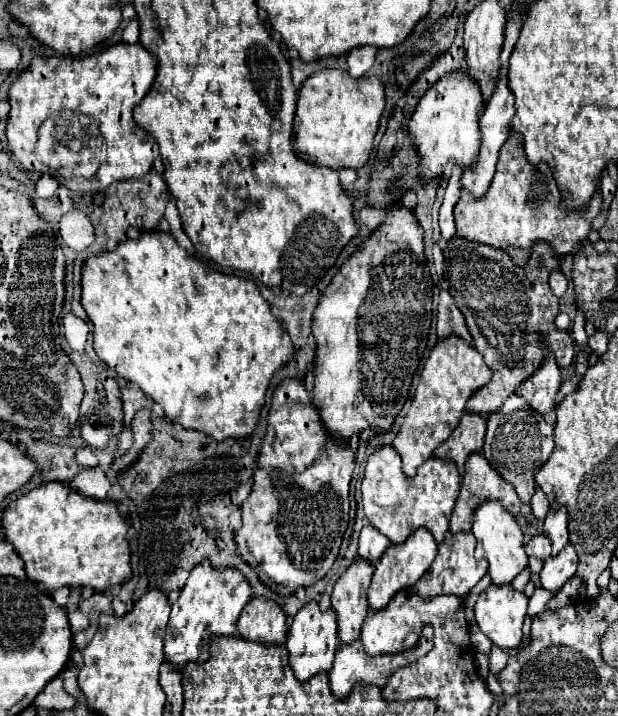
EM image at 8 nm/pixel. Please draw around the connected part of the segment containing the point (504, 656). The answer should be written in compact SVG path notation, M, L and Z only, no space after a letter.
M493 644L491 648L490 673L495 675L500 672L506 666L508 658L509 655L506 653L505 650Z

